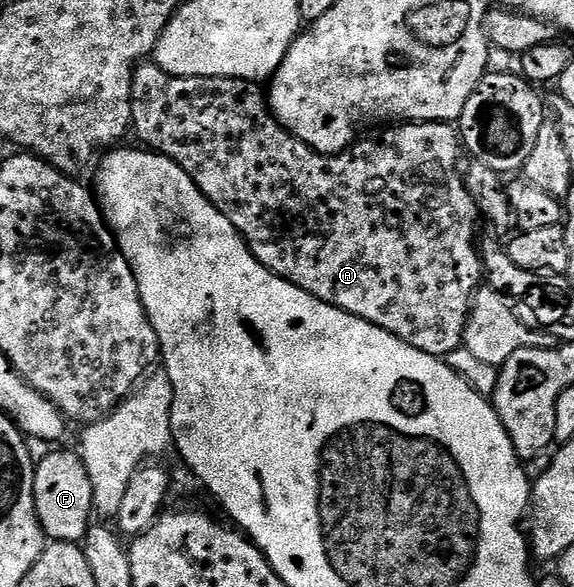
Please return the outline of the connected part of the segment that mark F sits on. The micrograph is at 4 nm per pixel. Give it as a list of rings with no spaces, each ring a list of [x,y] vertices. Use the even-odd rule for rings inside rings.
[[[53,452],[36,461],[33,470],[35,510],[46,537],[53,542],[81,542],[88,534],[95,516],[91,478],[80,455],[73,452]]]

